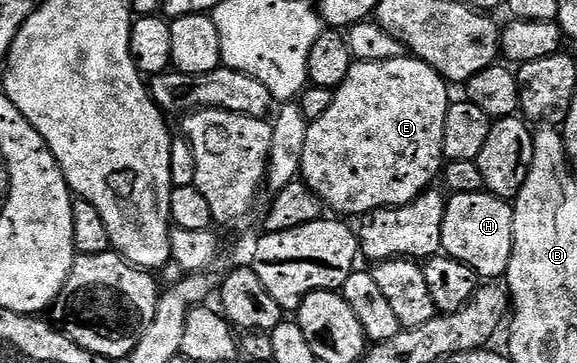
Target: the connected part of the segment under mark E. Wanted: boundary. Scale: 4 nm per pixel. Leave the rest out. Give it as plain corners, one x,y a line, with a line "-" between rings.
404,54
385,62
365,62
361,60
352,63
349,74
345,74
345,82
341,82
341,86
334,89
329,110
325,110
325,114
321,114
321,118
308,123
307,133
305,134
305,148
299,163
303,183
311,187
313,194
319,200
322,200
330,211
331,208
335,211
332,213
343,218
351,218
347,216
362,218
369,212
375,212
378,208
399,208
402,204
412,204
422,192
428,191
434,185
431,183
437,180
437,177
443,171
445,163
443,159
445,114
449,103
447,88
449,89
448,81
444,80
441,74
437,74
437,70
433,70
433,66
429,66
424,60
416,60
410,54

